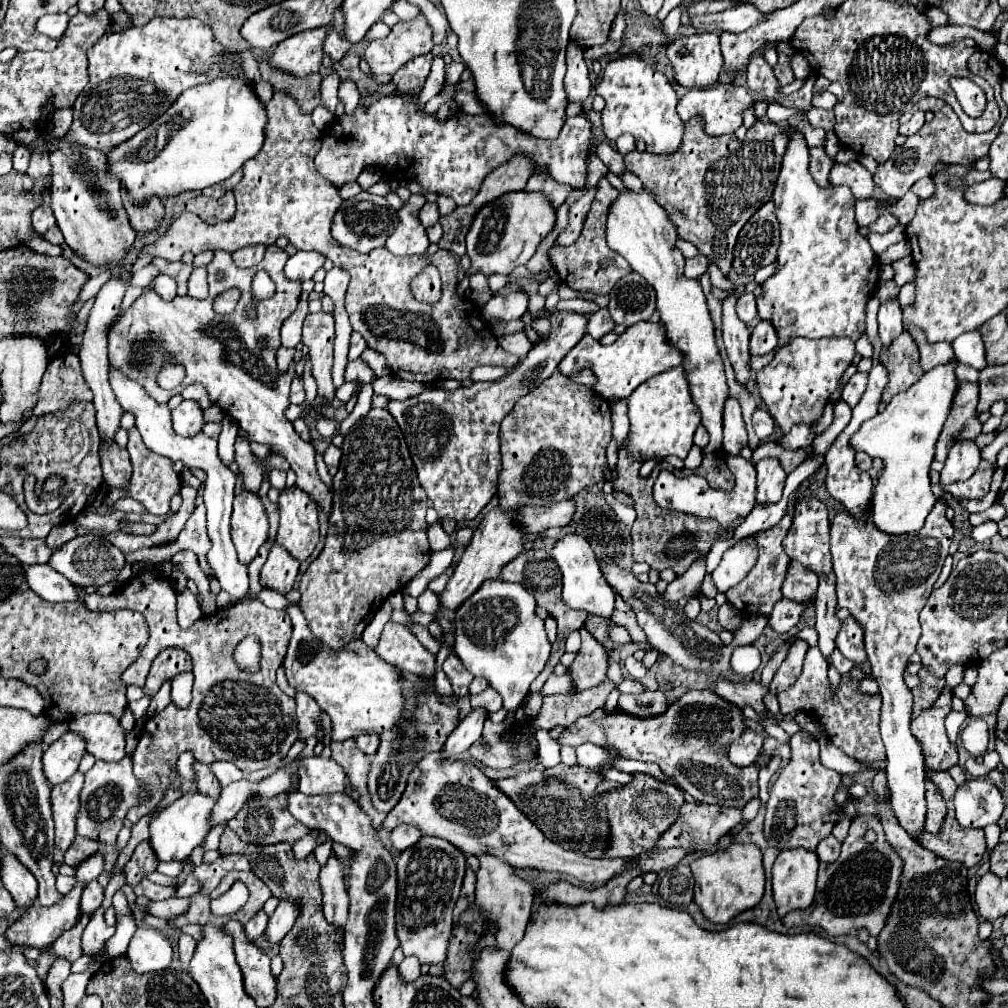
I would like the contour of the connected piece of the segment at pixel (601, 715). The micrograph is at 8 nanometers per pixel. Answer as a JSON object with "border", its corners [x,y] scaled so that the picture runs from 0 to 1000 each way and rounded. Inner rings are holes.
{"border":[[[688,684],[671,693],[663,703],[649,711],[631,711],[615,703],[601,705],[591,703],[589,707],[571,713],[560,723],[554,737],[556,741],[577,737],[589,737],[595,741],[609,741],[617,751],[639,757],[651,757],[659,769],[671,775],[681,787],[696,797],[710,797],[722,801],[738,801],[746,791],[752,789],[752,765],[764,757],[764,749],[752,749],[750,757],[742,761],[724,759],[722,737],[742,725],[738,707],[732,699],[716,693],[706,684]]]}

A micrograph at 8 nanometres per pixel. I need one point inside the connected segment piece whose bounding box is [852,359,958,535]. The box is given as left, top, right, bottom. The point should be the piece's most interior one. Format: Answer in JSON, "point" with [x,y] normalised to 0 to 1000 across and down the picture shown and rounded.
{"point":[897,432]}

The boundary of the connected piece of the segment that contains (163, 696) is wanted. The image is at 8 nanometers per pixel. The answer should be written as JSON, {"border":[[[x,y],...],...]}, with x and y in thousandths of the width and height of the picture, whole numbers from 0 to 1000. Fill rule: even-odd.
{"border":[[[163,676],[161,678],[159,686],[153,689],[153,693],[151,693],[149,701],[147,701],[147,709],[153,709],[155,703],[163,703],[169,697],[169,684],[171,684],[169,680],[171,680],[171,676]]]}

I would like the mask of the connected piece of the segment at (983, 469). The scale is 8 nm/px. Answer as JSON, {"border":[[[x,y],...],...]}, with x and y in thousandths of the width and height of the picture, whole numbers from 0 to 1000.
{"border":[[[972,459],[972,465],[958,477],[950,477],[938,483],[938,489],[944,489],[952,495],[974,495],[982,487],[984,477],[984,463],[980,459]]]}

